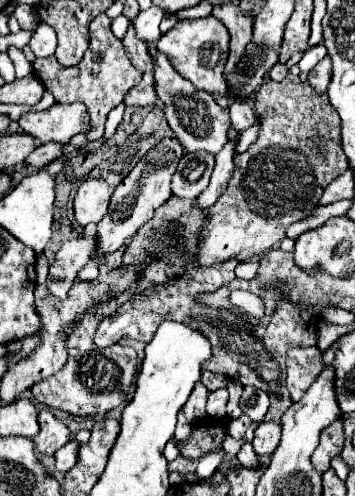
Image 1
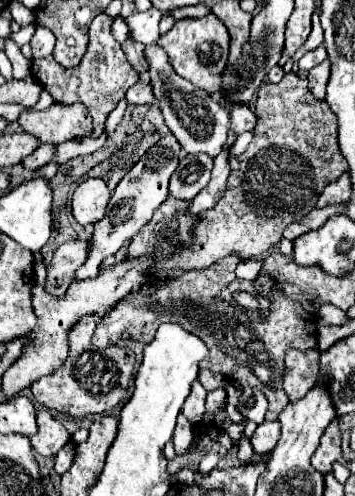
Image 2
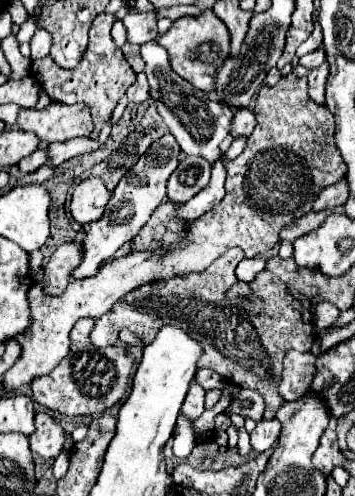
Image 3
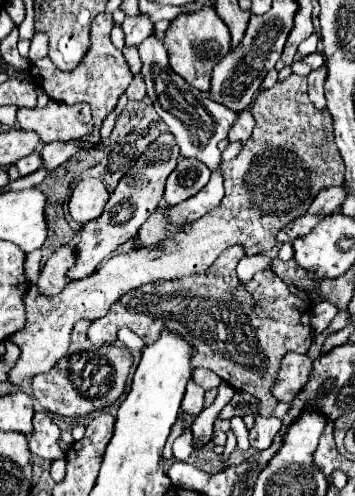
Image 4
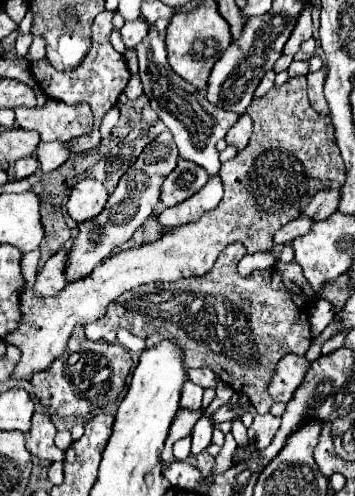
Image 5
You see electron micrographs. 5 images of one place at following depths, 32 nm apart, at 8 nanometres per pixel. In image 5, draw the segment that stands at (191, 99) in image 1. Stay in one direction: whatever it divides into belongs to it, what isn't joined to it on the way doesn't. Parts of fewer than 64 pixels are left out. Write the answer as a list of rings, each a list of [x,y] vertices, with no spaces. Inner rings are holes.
[[[150,26],[150,34],[136,46],[136,52],[138,52],[138,62],[140,62],[140,80],[144,84],[144,94],[148,96],[152,110],[160,116],[160,120],[172,132],[174,142],[180,150],[180,158],[192,160],[204,166],[210,176],[218,174],[220,152],[216,150],[216,142],[226,136],[226,132],[236,124],[240,116],[208,102],[204,90],[192,88],[192,84],[188,84],[184,78],[172,72],[166,58],[164,40],[160,38],[154,26]]]

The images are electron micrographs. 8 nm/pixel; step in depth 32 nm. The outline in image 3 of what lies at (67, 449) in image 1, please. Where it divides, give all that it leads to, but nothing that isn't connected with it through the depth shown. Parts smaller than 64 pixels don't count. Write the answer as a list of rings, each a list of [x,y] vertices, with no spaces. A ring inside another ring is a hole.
[[[62,450],[60,456],[54,460],[54,466],[52,466],[52,472],[56,478],[62,478],[68,470],[68,464],[70,464],[70,450]]]

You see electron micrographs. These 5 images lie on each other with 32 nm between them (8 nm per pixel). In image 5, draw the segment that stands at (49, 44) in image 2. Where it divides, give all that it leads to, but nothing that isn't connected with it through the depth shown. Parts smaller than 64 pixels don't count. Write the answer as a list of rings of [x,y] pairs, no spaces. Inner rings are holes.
[[[34,36],[32,46],[30,46],[28,54],[26,54],[26,60],[36,62],[36,60],[40,60],[44,56],[46,56],[46,40],[44,40],[44,36]]]

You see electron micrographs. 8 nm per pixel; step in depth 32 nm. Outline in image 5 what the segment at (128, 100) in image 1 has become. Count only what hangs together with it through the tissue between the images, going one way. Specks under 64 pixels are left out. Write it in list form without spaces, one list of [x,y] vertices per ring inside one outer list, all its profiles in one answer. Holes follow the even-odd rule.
[[[136,74],[136,76],[132,76],[132,80],[128,82],[128,88],[124,90],[124,94],[130,98],[130,100],[136,100],[136,98],[140,98],[142,94],[144,94],[144,86],[142,86],[142,82],[140,82],[140,76]]]

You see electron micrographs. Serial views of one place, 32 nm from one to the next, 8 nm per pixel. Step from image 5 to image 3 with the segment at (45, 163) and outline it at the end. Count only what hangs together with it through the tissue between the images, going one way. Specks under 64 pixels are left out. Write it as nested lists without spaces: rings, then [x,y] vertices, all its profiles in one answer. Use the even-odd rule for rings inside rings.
[[[68,140],[68,142],[60,142],[60,144],[50,144],[50,164],[58,166],[64,160],[70,160],[76,154],[84,154],[84,152],[76,152],[78,150],[78,140]]]

